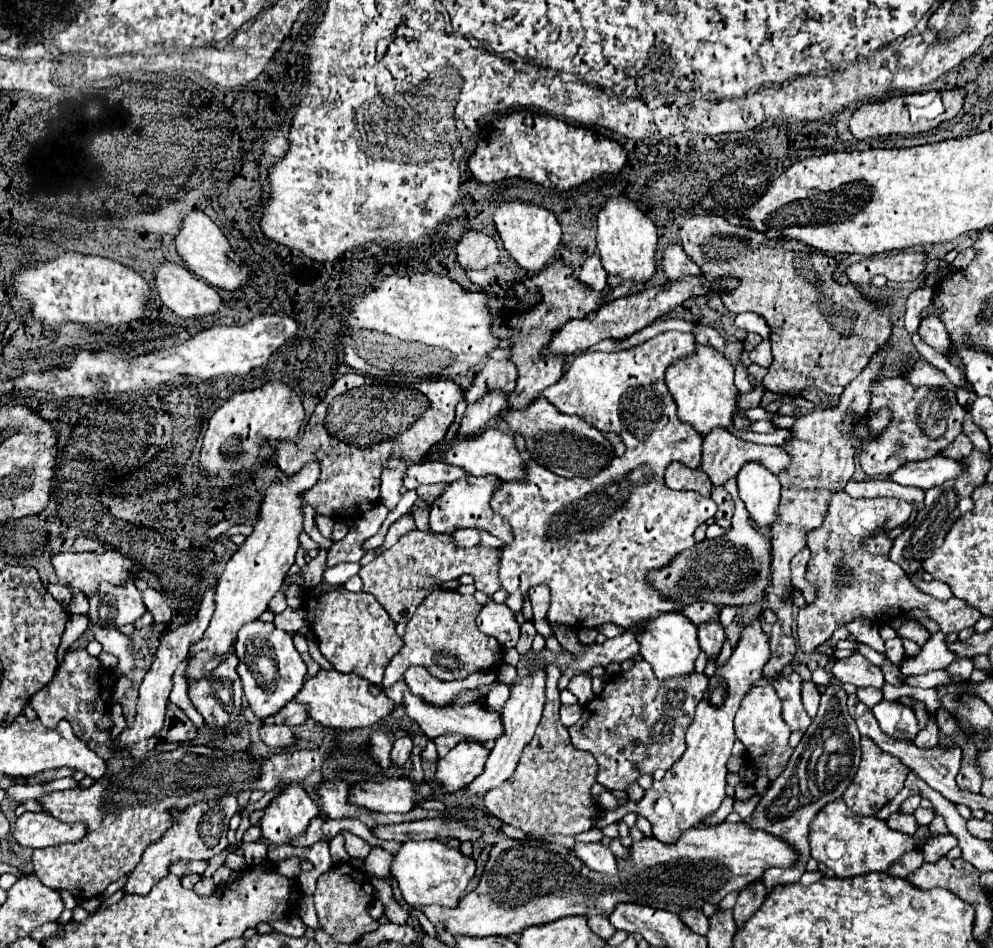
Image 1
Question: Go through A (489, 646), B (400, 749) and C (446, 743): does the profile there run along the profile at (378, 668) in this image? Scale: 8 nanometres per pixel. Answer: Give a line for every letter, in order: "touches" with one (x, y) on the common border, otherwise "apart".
A: touches (391, 659)
B: apart
C: apart

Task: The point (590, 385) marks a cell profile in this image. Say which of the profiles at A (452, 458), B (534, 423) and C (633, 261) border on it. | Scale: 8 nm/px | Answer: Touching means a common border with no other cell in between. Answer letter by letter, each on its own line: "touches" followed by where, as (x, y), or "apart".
A: touches (521, 478)
B: touches (567, 477)
C: apart

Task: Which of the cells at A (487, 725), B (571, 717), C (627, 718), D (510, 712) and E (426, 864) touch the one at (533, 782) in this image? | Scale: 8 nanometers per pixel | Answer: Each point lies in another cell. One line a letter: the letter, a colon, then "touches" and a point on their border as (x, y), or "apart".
A: apart
B: touches (560, 717)
C: touches (585, 751)
D: touches (531, 738)
E: apart

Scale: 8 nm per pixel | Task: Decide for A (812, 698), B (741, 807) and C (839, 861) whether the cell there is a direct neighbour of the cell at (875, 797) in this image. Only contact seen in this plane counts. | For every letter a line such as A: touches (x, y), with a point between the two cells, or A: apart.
A: apart
B: apart
C: touches (853, 810)

